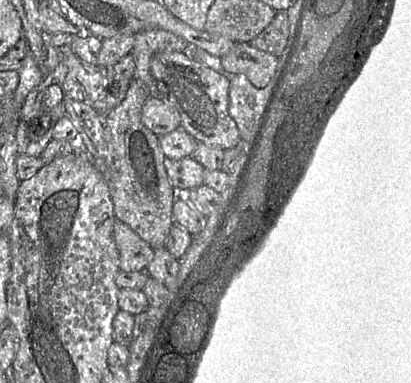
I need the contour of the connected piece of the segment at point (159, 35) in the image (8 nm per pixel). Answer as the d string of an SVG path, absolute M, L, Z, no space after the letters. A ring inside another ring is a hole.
M149 29L134 35L130 54L135 62L134 79L144 84L149 97L158 98L158 89L150 75L150 61L160 52L183 52L188 44L173 33L162 29Z

